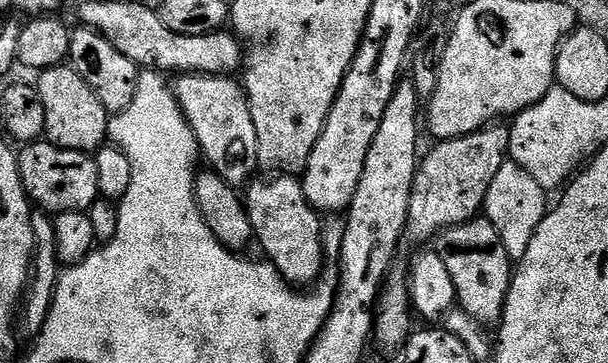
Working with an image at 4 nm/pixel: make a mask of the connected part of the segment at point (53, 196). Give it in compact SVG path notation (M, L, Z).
M39 139L21 146L18 170L26 196L47 214L86 213L100 200L100 179L96 176L96 163L91 154L68 151Z

